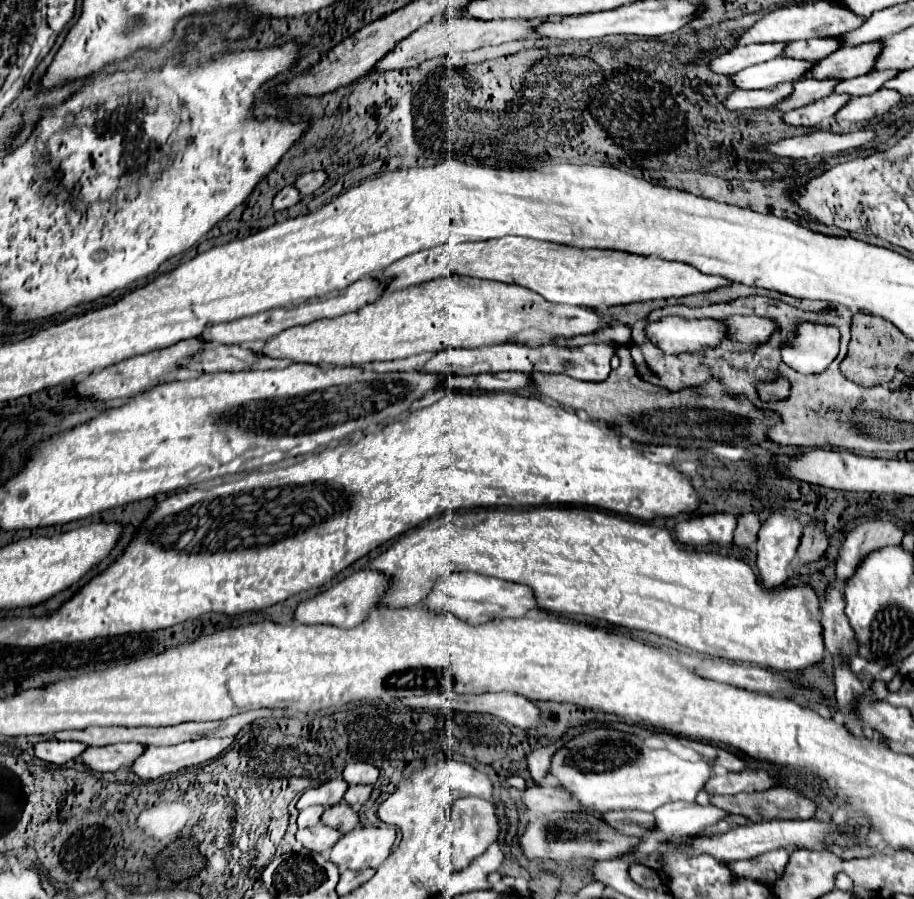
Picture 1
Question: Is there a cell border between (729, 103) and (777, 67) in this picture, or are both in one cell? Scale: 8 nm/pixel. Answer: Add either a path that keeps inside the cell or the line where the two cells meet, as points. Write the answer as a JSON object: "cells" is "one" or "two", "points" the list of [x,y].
{"cells":"two","points":[[735,89],[755,90],[771,88],[772,86],[777,86],[783,83],[793,84]]}

